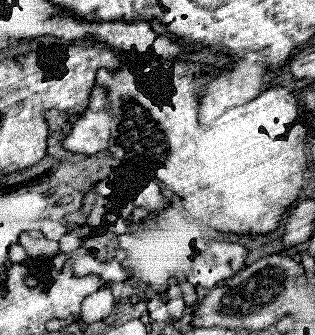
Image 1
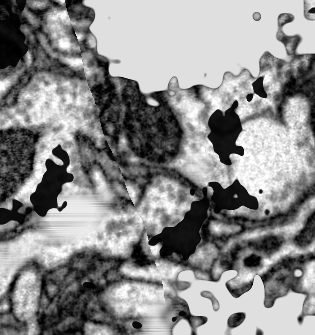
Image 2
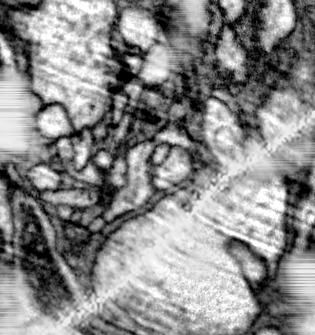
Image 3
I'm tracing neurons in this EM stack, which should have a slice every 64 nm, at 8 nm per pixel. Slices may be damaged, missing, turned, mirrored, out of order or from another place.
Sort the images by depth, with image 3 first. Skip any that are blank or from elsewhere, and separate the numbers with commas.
3, 1, 2

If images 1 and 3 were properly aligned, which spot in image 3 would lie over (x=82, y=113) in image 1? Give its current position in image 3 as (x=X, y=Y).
(x=245, y=130)

